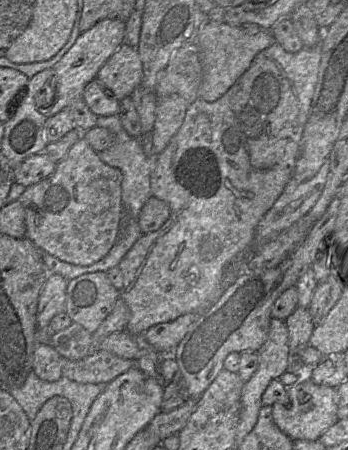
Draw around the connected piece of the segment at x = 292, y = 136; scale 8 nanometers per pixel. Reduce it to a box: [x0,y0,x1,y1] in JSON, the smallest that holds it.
[117,42,321,336]

